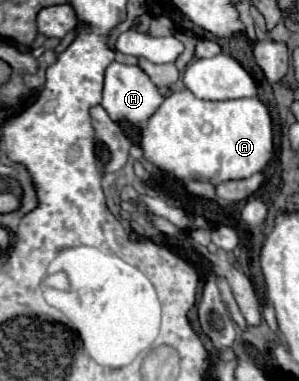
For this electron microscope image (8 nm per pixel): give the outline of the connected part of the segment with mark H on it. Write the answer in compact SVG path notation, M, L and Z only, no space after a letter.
M113 61L105 71L105 89L103 89L103 109L109 113L113 121L129 121L141 123L147 121L157 107L163 103L163 95L157 85L149 79L149 75L139 65L123 65Z

